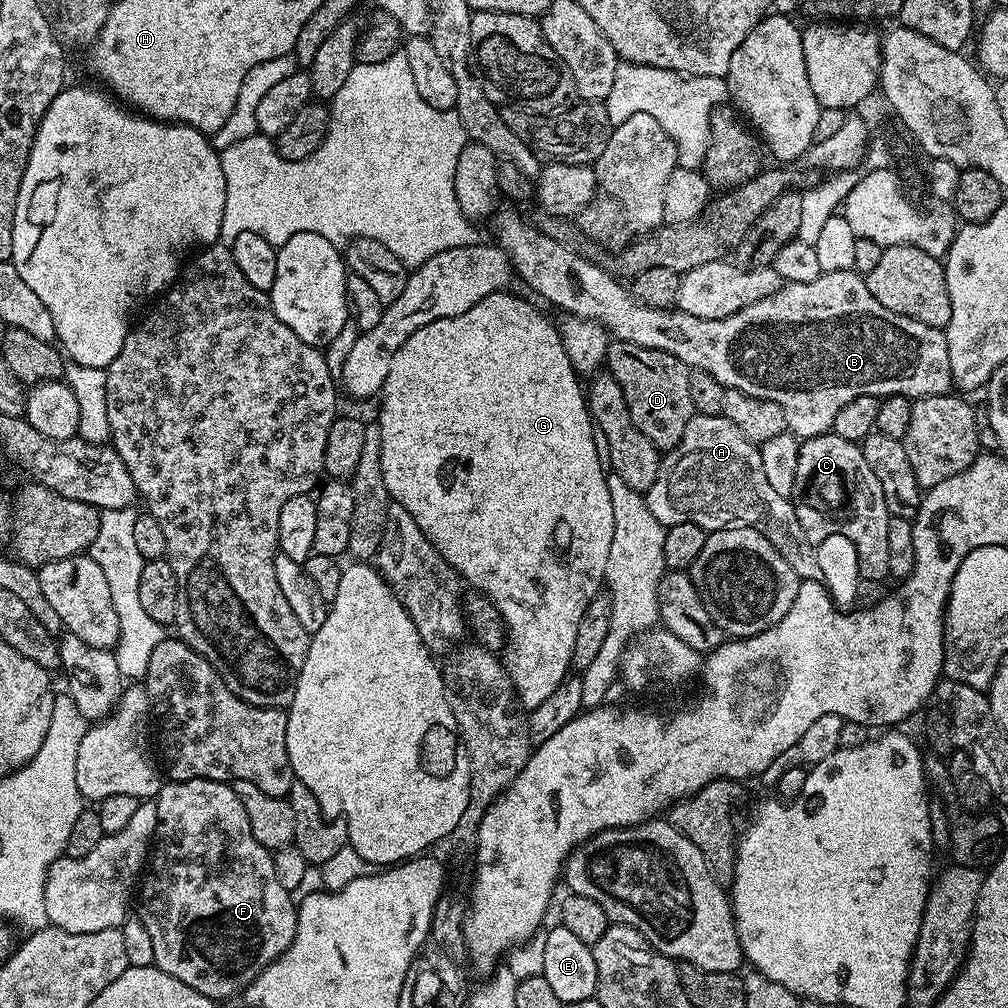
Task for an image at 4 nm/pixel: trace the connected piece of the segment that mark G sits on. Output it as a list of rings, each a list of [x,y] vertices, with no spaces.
[[[507,291],[495,292],[482,302],[470,306],[466,314],[442,318],[414,330],[398,354],[390,362],[390,374],[386,374],[384,387],[378,393],[380,400],[380,457],[382,478],[386,482],[391,499],[400,504],[418,522],[422,534],[454,566],[454,570],[475,591],[488,596],[490,602],[502,614],[506,629],[506,648],[512,651],[506,656],[508,676],[512,680],[512,691],[519,707],[531,710],[543,702],[564,681],[572,668],[574,638],[578,634],[578,621],[591,600],[605,587],[607,559],[610,558],[610,542],[613,541],[614,515],[610,492],[607,490],[606,464],[602,459],[602,448],[594,431],[592,416],[588,412],[585,389],[580,388],[581,377],[574,370],[562,346],[559,327],[551,324],[538,309]]]

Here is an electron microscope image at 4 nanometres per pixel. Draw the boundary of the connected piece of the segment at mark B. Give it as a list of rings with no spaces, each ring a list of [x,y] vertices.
[[[501,207],[490,220],[492,232],[496,235],[495,243],[512,261],[515,275],[519,279],[521,276],[542,299],[561,308],[561,313],[595,320],[616,340],[674,354],[674,358],[688,365],[689,369],[697,368],[714,374],[723,388],[742,390],[742,394],[778,402],[786,414],[787,431],[797,438],[831,432],[838,410],[842,410],[846,402],[854,402],[854,398],[907,396],[914,401],[923,396],[946,396],[953,391],[950,350],[943,331],[926,326],[926,322],[914,322],[914,318],[906,318],[906,314],[886,310],[886,306],[870,294],[867,279],[855,270],[825,272],[814,282],[784,282],[773,296],[762,298],[726,318],[698,318],[675,307],[651,308],[640,304],[607,267],[591,264],[586,257],[575,252],[575,247],[554,242],[554,238],[542,234],[535,223],[527,224],[512,209],[515,207],[504,207],[508,208]]]

